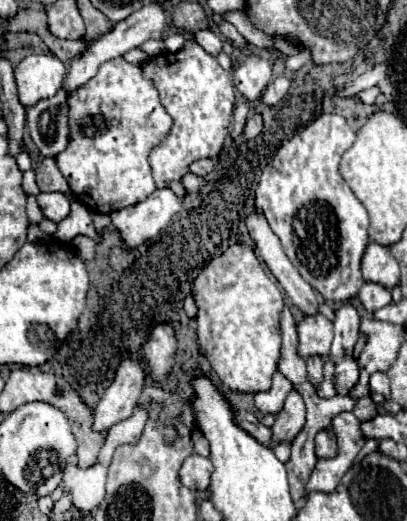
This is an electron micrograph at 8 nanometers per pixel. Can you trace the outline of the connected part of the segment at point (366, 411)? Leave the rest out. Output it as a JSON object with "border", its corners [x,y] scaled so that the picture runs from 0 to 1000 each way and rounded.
{"border":[[[904,760],[904,764],[885,764],[880,768],[880,775],[875,775],[875,783],[870,783],[870,795],[875,795],[875,802],[880,806],[889,806],[889,810],[899,810],[899,806],[909,806],[914,798],[924,798],[924,775],[914,772],[914,764]]]}

